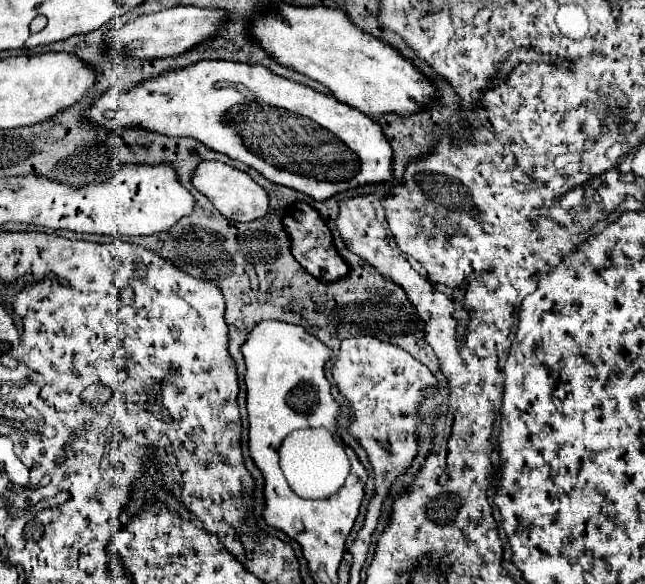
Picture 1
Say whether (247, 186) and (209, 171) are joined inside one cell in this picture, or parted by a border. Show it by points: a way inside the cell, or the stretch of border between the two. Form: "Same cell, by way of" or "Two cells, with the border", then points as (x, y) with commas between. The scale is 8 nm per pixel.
Same cell, by way of (226, 185)

